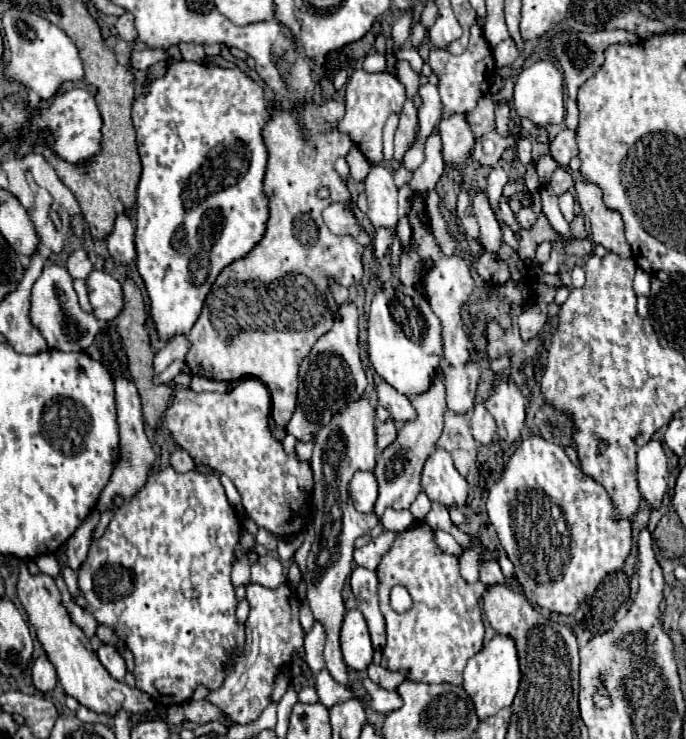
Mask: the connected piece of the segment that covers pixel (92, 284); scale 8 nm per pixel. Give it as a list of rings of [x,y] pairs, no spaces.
[[[94,270],[88,278],[88,296],[98,320],[114,320],[124,310],[122,284],[106,272]]]

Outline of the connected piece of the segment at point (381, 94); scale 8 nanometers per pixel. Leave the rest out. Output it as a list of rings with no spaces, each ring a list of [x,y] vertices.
[[[354,70],[354,74],[348,80],[346,86],[346,114],[340,120],[338,128],[346,132],[352,142],[360,148],[360,152],[372,162],[380,164],[382,162],[382,130],[390,114],[400,114],[402,106],[406,102],[406,92],[404,84],[390,74],[390,72],[376,72],[370,74],[366,70]]]

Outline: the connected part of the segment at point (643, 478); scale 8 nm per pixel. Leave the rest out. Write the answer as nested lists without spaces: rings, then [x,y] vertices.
[[[650,440],[638,450],[638,488],[652,508],[658,508],[668,488],[668,460],[662,442]]]

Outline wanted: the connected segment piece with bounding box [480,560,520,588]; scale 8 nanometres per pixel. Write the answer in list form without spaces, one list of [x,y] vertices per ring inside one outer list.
[[[492,560],[492,562],[484,562],[480,566],[480,580],[486,584],[486,586],[492,586],[494,582],[506,582],[508,586],[520,586],[520,582],[516,578],[510,578],[510,576],[504,576],[498,562]]]

